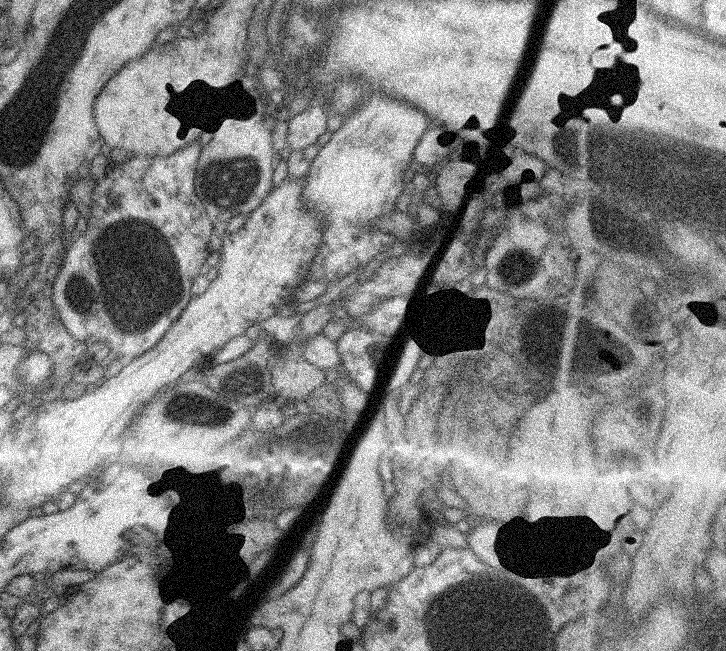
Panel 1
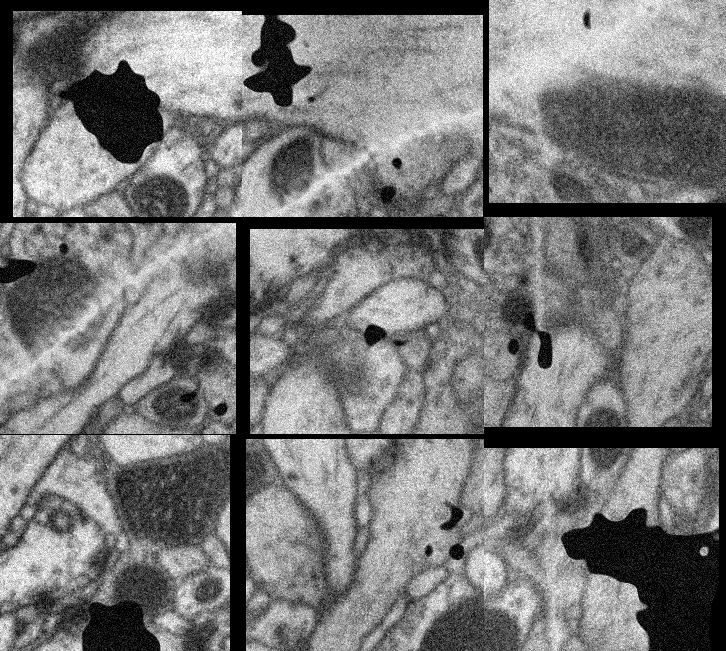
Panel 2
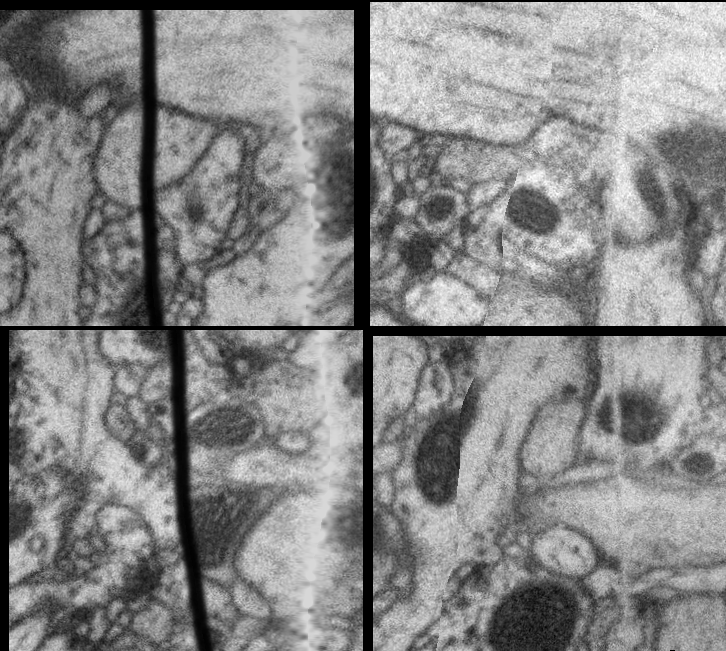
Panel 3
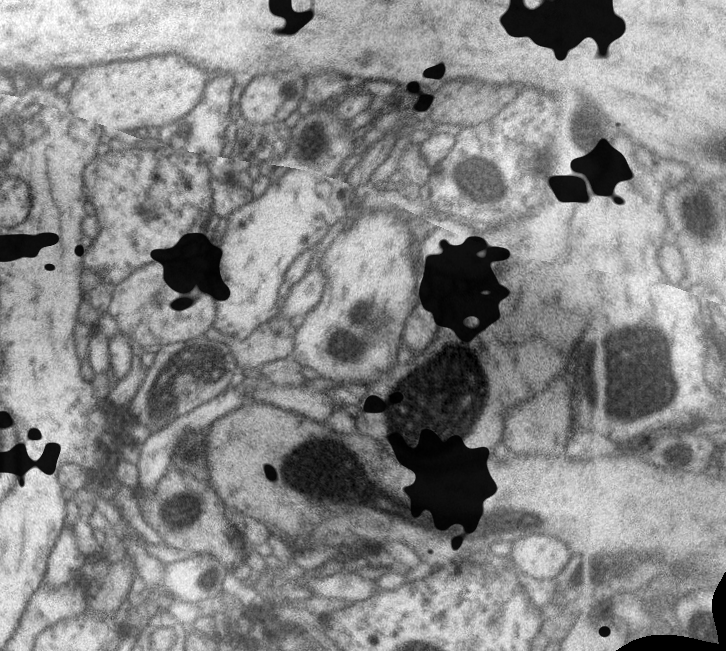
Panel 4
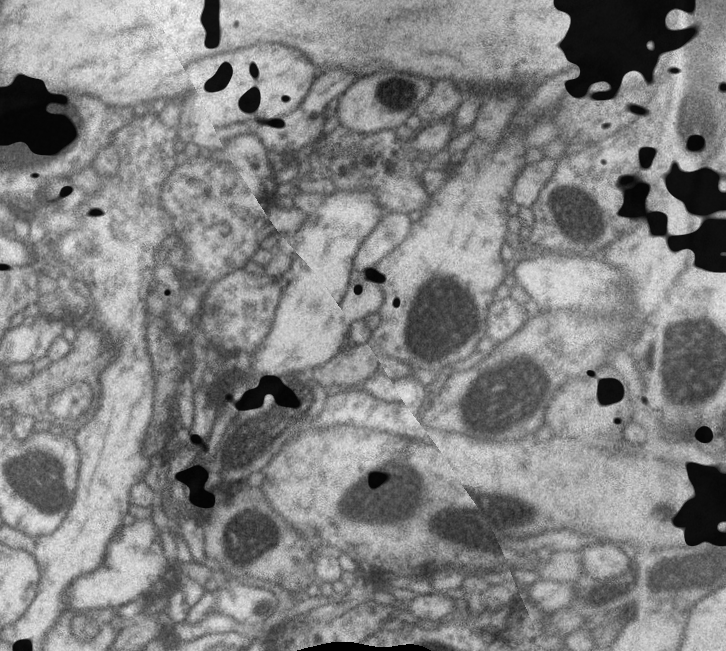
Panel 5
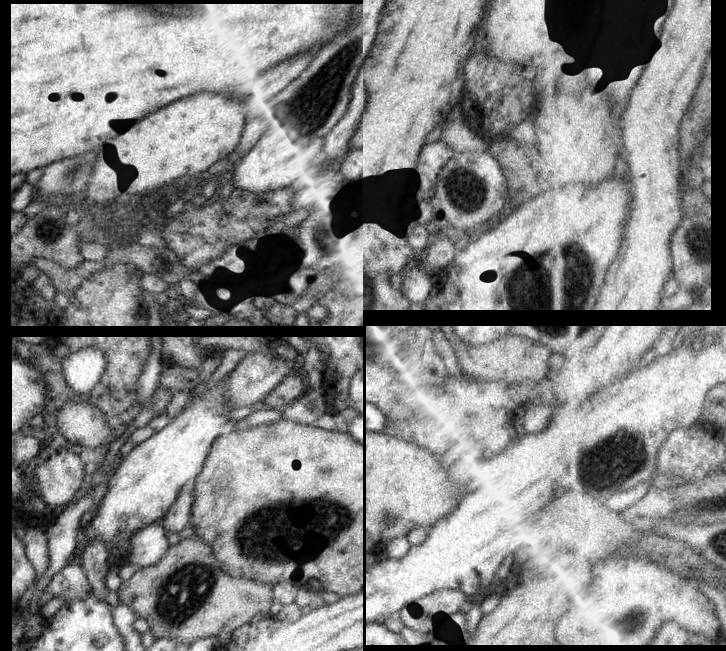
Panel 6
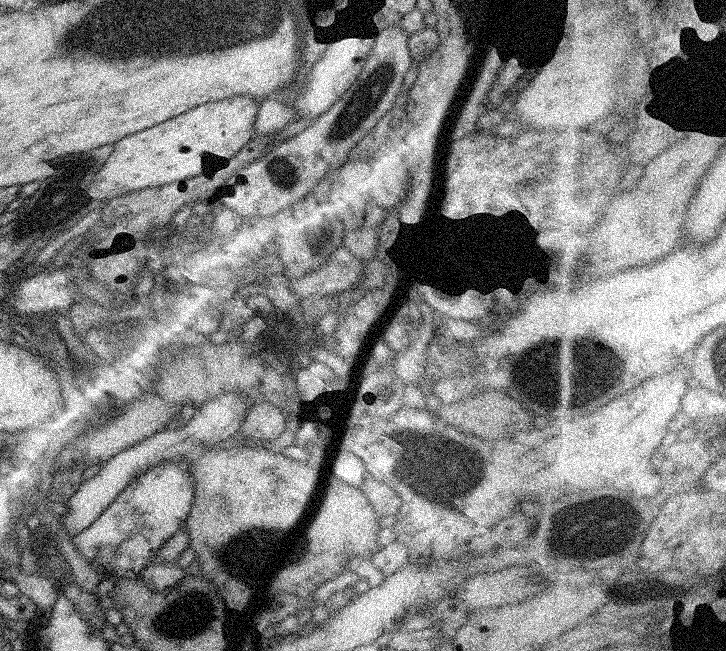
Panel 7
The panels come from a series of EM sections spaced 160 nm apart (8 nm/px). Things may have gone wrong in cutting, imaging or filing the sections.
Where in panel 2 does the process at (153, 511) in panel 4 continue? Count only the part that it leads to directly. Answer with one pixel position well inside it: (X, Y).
(182, 562)

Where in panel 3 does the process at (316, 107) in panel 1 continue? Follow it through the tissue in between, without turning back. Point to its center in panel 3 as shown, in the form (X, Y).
(280, 164)

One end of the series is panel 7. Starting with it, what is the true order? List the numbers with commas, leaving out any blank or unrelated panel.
7, 6, 5, 4, 3, 2, 1

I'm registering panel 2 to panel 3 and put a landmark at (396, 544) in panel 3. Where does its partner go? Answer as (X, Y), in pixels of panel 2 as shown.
(354, 529)

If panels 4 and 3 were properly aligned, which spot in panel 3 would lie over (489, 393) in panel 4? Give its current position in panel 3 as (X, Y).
(499, 395)

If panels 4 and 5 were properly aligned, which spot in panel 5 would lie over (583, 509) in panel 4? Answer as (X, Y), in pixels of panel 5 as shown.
(637, 513)

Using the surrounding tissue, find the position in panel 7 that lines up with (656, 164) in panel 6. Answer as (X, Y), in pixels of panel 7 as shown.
(697, 279)

